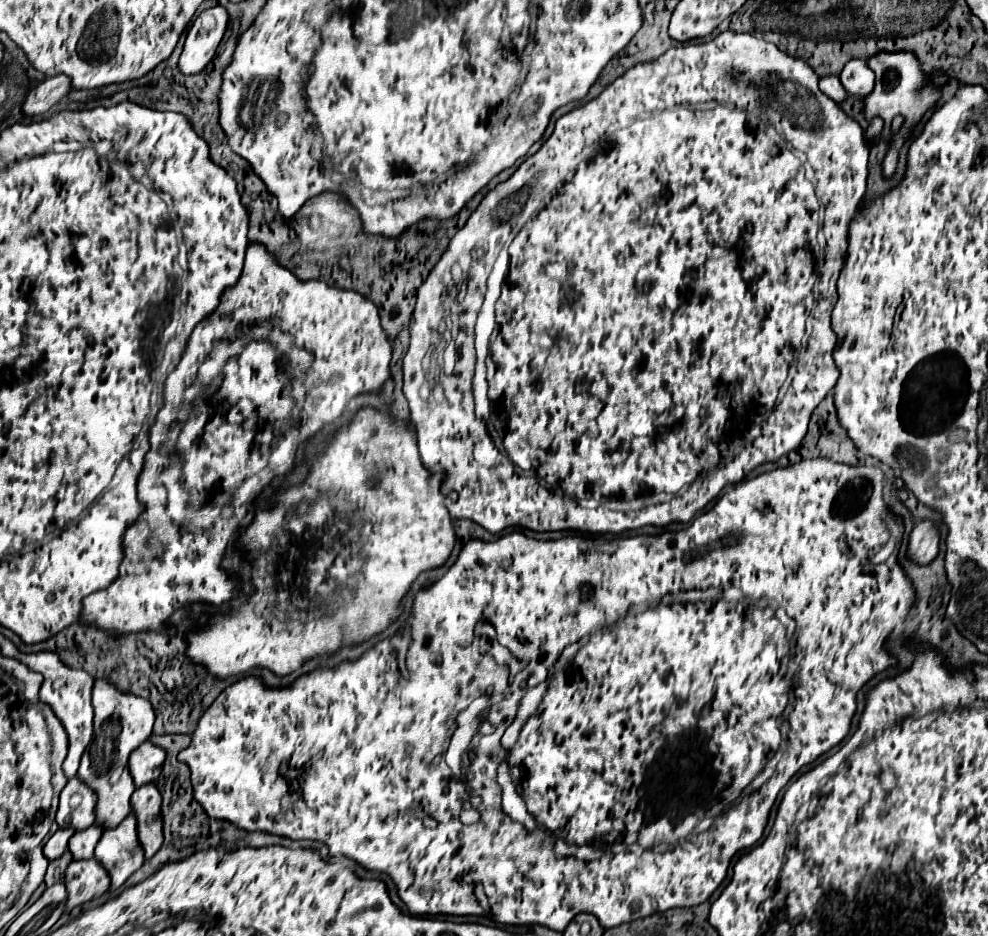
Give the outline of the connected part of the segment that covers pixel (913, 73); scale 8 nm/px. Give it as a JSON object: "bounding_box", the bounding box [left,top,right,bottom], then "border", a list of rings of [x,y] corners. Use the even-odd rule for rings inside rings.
{"bounding_box":[863,54,939,176],"border":[[[879,54],[877,58],[869,58],[867,60],[871,70],[875,72],[875,90],[871,92],[869,98],[863,98],[863,104],[865,104],[865,114],[867,118],[873,118],[873,116],[881,116],[885,120],[885,128],[883,128],[883,134],[889,136],[891,134],[891,120],[895,116],[903,116],[905,118],[905,124],[903,128],[899,130],[897,136],[889,138],[891,140],[891,146],[889,146],[889,154],[883,162],[883,172],[885,176],[891,176],[893,170],[895,170],[895,164],[897,164],[897,150],[903,146],[903,142],[909,138],[909,132],[911,128],[917,124],[917,120],[921,118],[919,114],[925,110],[925,108],[931,108],[931,104],[935,104],[935,100],[939,98],[939,90],[929,82],[929,78],[923,74],[921,70],[921,64],[917,62],[917,58],[913,58],[913,54]]]}

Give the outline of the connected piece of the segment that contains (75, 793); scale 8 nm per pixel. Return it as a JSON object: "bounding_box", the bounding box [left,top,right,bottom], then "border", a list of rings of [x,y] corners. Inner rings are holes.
{"bounding_box":[57,776,97,830],"border":[[[77,776],[67,782],[61,792],[59,810],[57,810],[57,824],[59,828],[73,828],[85,830],[95,822],[95,804],[97,794]]]}

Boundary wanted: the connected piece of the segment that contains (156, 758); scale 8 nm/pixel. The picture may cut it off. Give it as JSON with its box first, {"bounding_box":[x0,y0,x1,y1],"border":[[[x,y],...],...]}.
{"bounding_box":[129,742,165,786],"border":[[[143,742],[129,758],[129,770],[135,786],[143,786],[145,782],[155,782],[161,774],[161,766],[165,760],[165,750],[153,742]]]}

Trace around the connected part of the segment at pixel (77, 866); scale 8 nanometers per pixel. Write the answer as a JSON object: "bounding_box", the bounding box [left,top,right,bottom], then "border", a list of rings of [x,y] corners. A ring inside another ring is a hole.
{"bounding_box":[65,858,111,910],"border":[[[95,858],[73,860],[65,872],[65,886],[69,894],[67,910],[71,910],[107,892],[111,886],[111,880],[99,860]]]}

